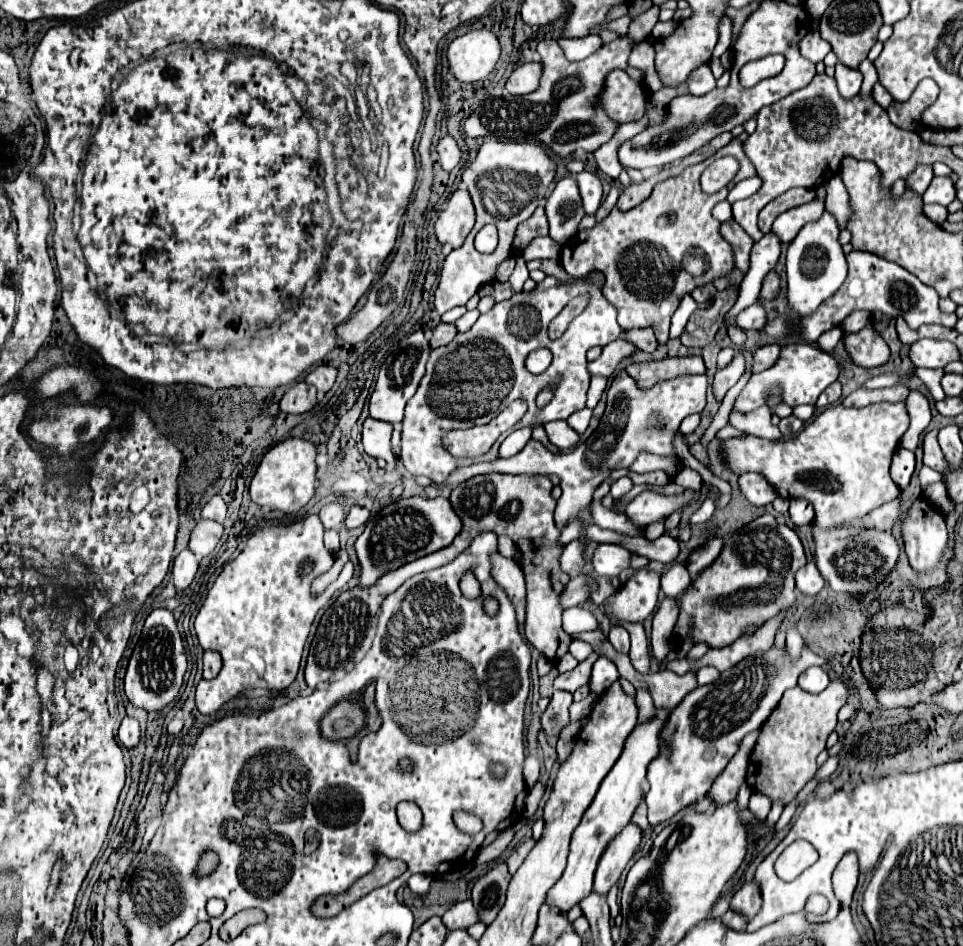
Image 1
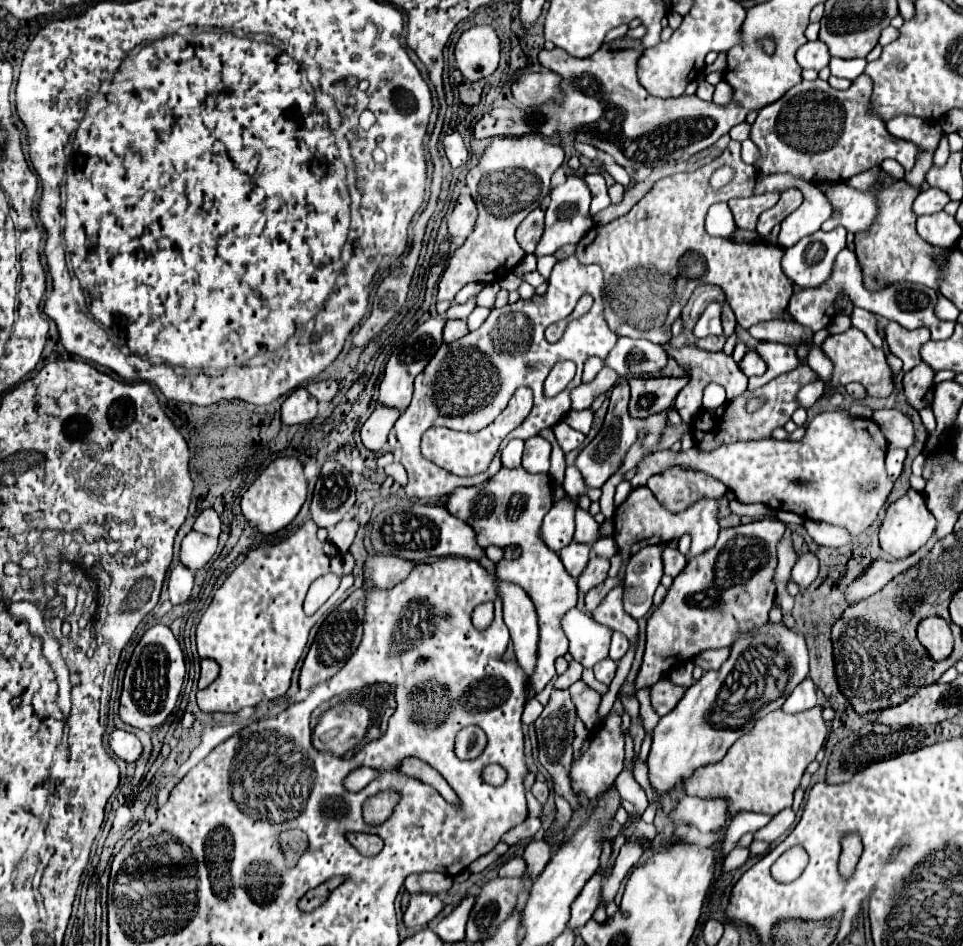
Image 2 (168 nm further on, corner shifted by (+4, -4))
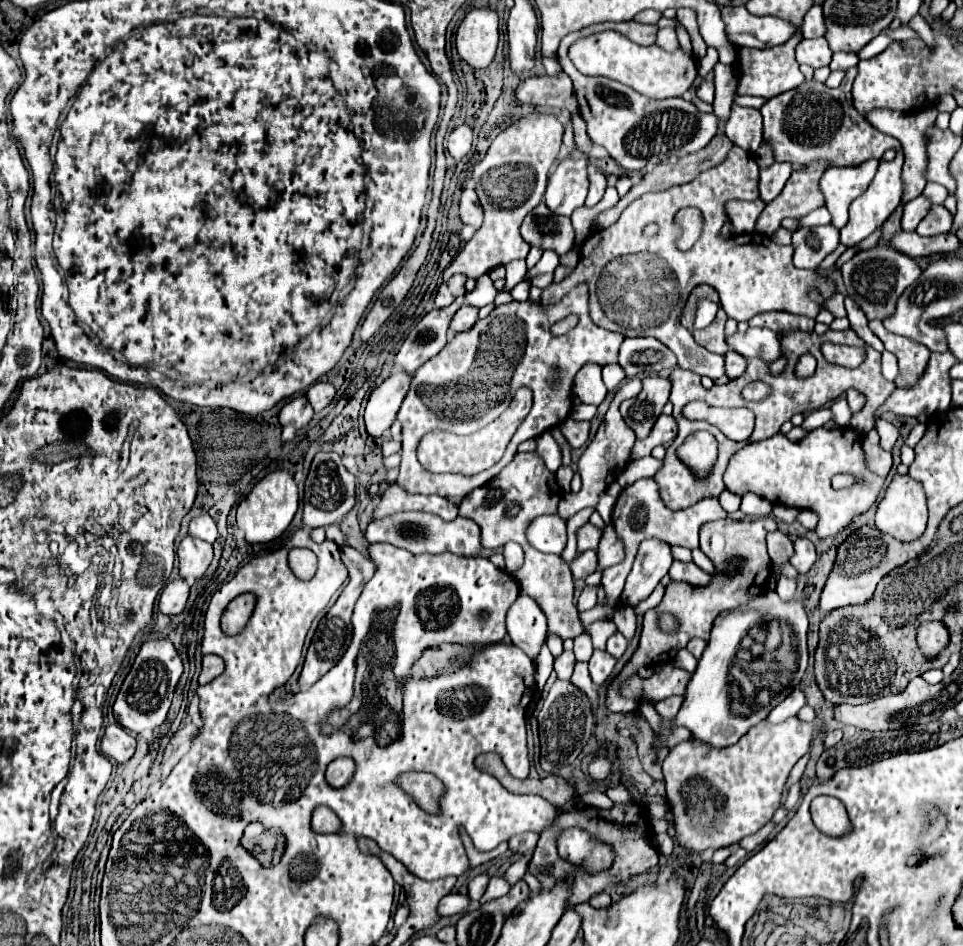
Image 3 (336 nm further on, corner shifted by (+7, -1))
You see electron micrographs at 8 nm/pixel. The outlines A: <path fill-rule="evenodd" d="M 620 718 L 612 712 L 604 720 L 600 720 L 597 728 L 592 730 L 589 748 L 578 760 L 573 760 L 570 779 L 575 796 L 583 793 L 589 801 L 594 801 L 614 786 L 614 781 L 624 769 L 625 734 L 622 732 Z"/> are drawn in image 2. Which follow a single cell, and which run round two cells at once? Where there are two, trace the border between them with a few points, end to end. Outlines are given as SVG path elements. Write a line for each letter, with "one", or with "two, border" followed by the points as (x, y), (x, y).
A: one

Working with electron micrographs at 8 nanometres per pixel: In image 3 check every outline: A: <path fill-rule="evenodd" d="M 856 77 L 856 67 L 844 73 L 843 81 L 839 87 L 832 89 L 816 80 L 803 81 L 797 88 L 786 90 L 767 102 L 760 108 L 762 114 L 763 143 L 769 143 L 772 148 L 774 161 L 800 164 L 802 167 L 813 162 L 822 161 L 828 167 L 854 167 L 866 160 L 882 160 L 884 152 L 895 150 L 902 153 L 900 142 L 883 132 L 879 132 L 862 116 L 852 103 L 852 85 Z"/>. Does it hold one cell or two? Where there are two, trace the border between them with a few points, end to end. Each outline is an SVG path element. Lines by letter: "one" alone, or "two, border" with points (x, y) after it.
A: one

